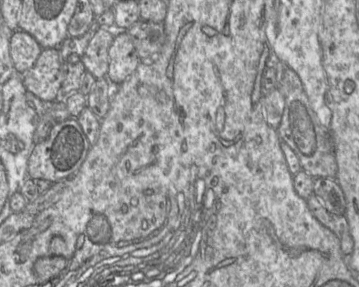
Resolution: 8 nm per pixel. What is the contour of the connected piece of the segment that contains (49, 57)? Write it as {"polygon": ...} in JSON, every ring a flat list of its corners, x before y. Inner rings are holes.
{"polygon":[[42,49,34,66,22,74,25,88,47,104,60,98,64,80,60,49]]}

